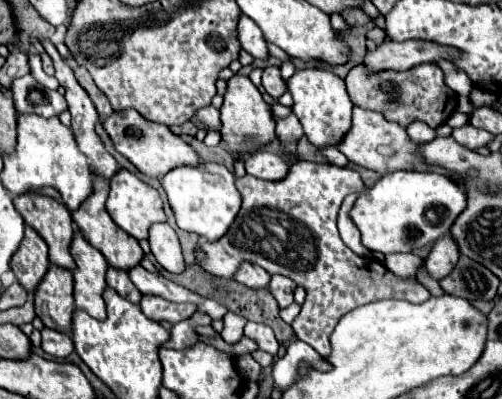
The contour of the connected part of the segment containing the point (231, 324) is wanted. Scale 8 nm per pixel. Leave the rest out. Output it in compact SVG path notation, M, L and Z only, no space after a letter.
M227 313L223 317L223 323L225 323L225 329L221 331L221 337L227 341L227 343L237 343L241 337L243 337L243 327L247 323L245 317L237 315L237 313Z

